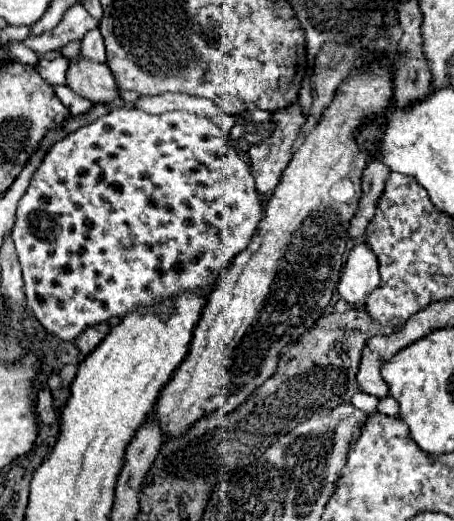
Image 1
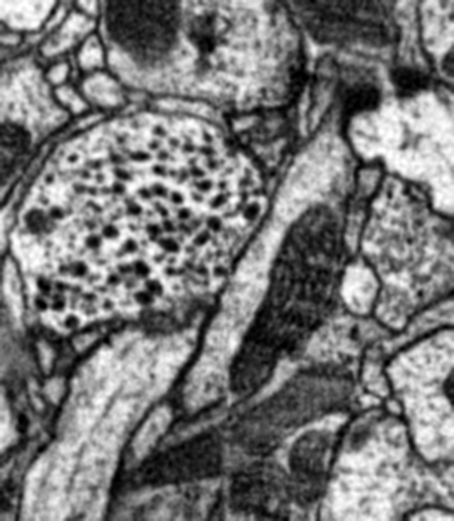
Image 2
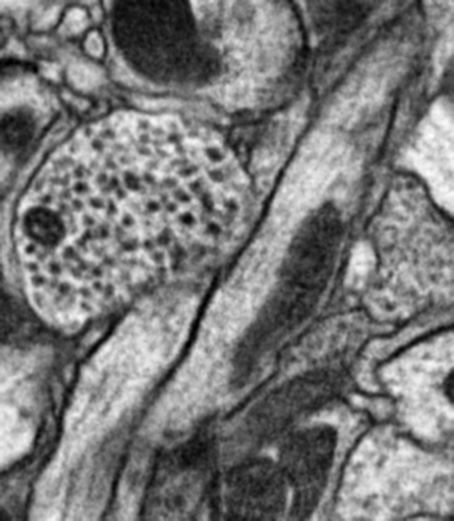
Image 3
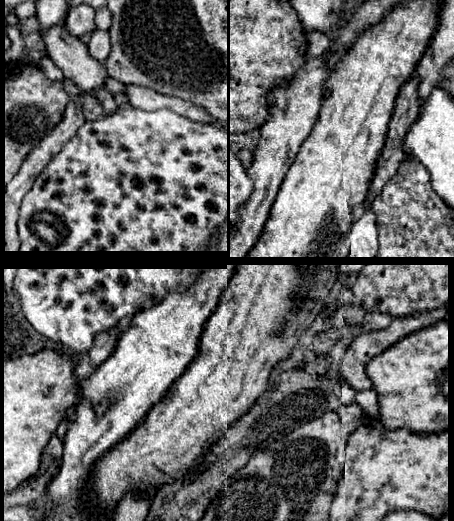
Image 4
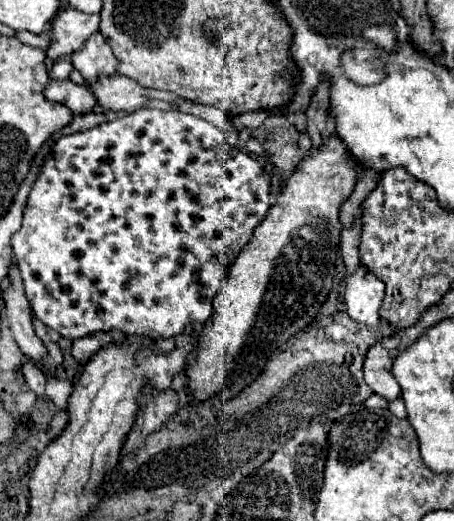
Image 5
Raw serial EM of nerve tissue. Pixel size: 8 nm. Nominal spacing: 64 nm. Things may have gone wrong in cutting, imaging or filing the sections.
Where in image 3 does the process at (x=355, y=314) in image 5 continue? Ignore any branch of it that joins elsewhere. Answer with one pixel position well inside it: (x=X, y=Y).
(x=363, y=264)

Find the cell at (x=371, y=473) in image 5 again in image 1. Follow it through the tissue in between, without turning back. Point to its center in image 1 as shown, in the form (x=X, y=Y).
(x=387, y=480)

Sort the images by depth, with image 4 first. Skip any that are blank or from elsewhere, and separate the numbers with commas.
4, 3, 1, 2, 5

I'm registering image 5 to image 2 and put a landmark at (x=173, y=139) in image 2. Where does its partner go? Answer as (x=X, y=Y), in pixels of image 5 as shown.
(x=174, y=137)

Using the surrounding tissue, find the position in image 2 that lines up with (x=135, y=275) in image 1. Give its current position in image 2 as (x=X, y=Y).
(x=141, y=274)

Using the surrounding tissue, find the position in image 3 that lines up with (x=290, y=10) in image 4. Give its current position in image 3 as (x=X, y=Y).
(x=287, y=4)

